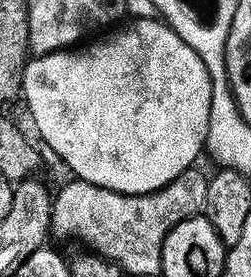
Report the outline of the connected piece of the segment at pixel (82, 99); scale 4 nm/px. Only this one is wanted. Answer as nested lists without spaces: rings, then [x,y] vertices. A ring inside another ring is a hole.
[[[158,17],[153,18],[138,19],[131,27],[126,27],[123,31],[111,30],[106,33],[111,33],[111,35],[103,34],[98,37],[103,37],[103,39],[95,38],[90,41],[95,41],[95,43],[87,42],[85,45],[78,45],[73,49],[53,51],[50,55],[31,58],[22,74],[21,98],[26,99],[26,107],[30,110],[30,119],[34,122],[35,129],[38,130],[39,136],[37,135],[37,138],[39,140],[42,138],[74,170],[73,174],[77,178],[92,185],[100,185],[104,189],[119,191],[125,195],[143,195],[149,191],[160,189],[172,182],[180,173],[184,173],[189,167],[195,166],[196,160],[194,158],[198,154],[201,156],[204,151],[206,131],[210,127],[210,105],[214,102],[210,70],[204,65],[202,57],[191,49],[187,40],[181,39],[170,28],[169,23]]]

